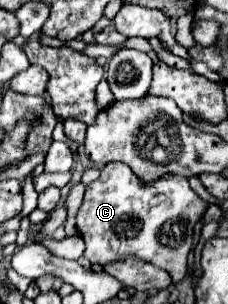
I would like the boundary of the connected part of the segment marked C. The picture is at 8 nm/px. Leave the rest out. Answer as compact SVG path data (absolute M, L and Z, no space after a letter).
M120 162L106 164L102 174L84 194L84 202L76 216L76 228L86 250L84 258L92 264L120 262L130 256L150 262L166 270L174 282L182 280L188 268L188 254L192 248L194 226L206 212L204 202L188 184L184 176L172 176L156 182L142 182L136 174Z

